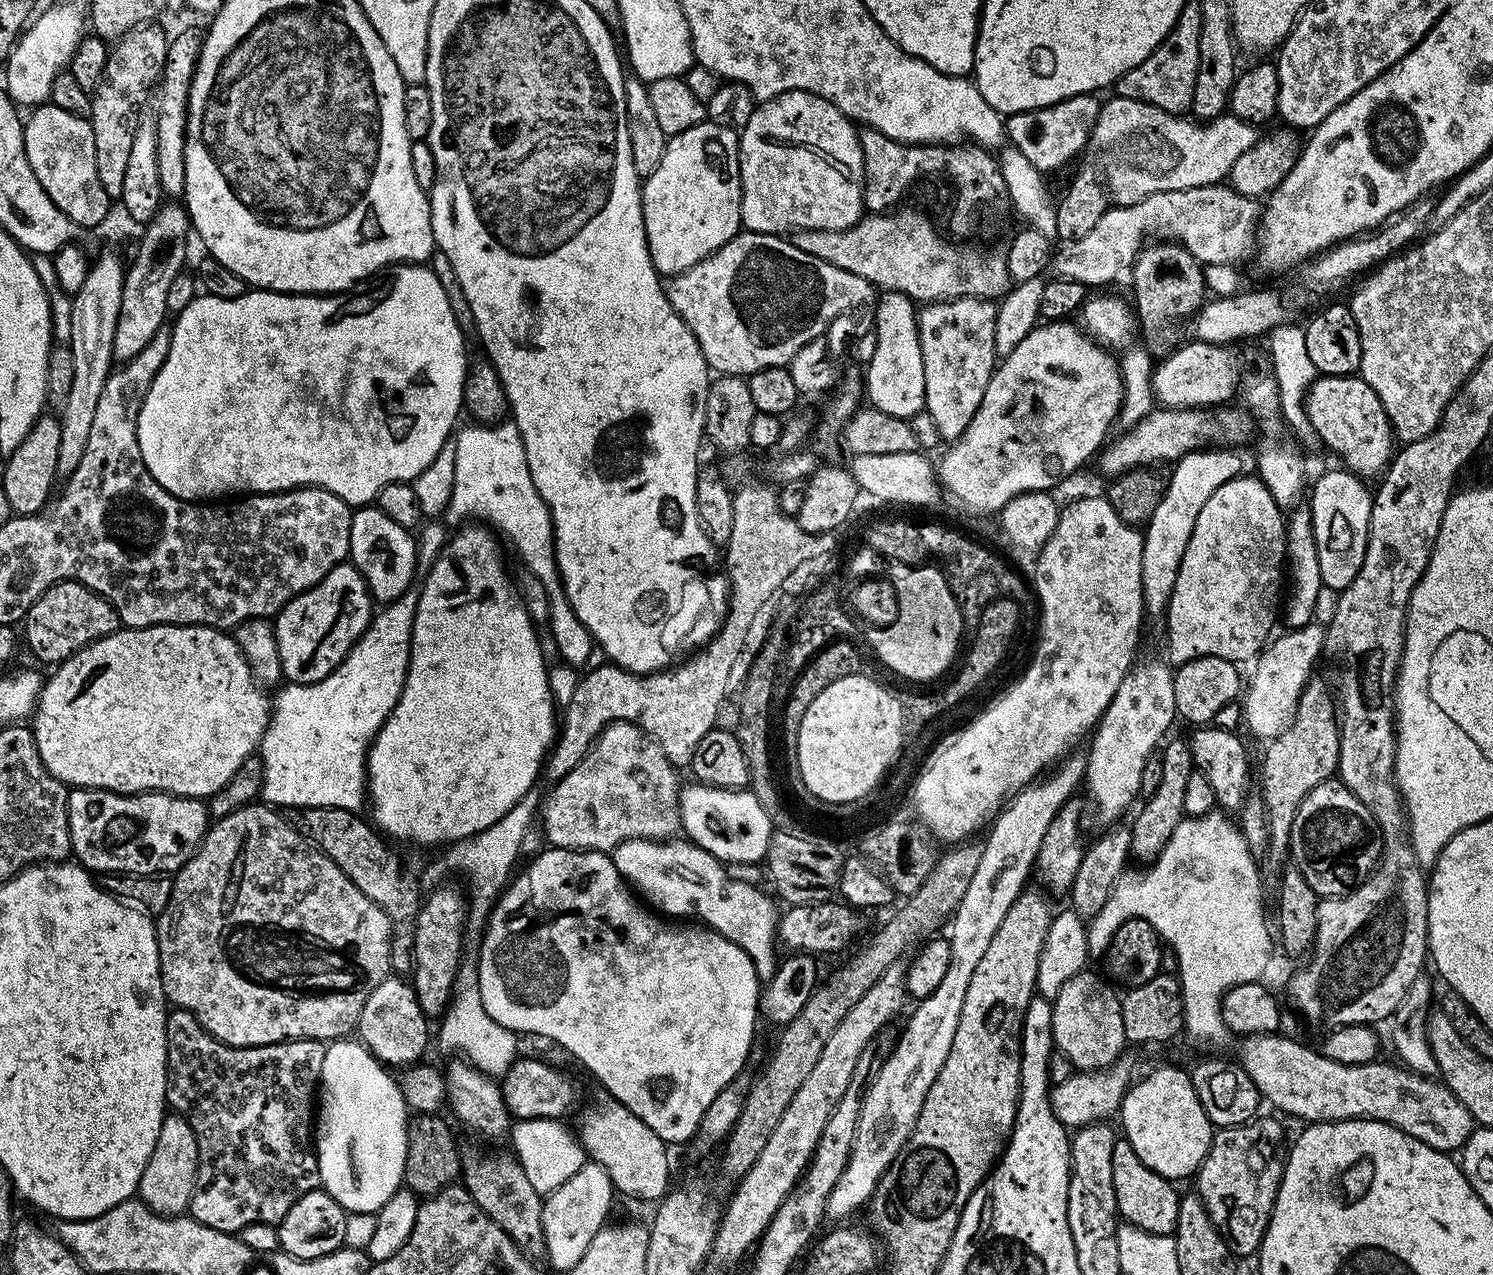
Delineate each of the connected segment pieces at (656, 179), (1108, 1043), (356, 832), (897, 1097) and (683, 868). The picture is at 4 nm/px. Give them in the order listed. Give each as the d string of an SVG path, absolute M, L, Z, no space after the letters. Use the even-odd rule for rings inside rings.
M711 122L671 137L662 162L640 190L642 218L652 264L661 277L690 270L741 231L740 137L737 129Z
M1091 970L1074 974L1052 1001L1052 1043L1059 1055L1068 1057L1073 1069L1082 1072L1109 1068L1126 1048L1121 997L1118 992L1116 994L1117 989L1103 978L1095 976Z
M310 806L287 809L286 819L292 829L311 844L315 844L350 878L366 898L378 902L392 923L392 972L408 974L412 970L412 935L416 929L416 916L420 912L422 891L416 876L400 861L393 845L363 815L334 806Z
M1074 755L1061 759L1058 766L1043 778L1027 784L1000 809L1000 815L987 829L988 837L982 840L984 849L982 859L978 861L978 870L962 902L956 907L946 932L946 939L950 942L950 966L946 966L946 975L942 977L942 982L938 982L938 990L915 1005L916 1009L900 1040L898 1036L894 1047L887 1053L888 1061L875 1069L867 1085L864 1099L860 1101L860 1117L846 1169L827 1200L826 1214L829 1219L844 1218L855 1208L863 1209L871 1200L872 1191L880 1183L882 1174L892 1165L906 1138L910 1138L918 1122L922 1102L926 1102L926 1094L930 1086L934 1086L934 1078L938 1078L938 1070L942 1070L946 1054L950 1054L950 1046L958 1030L958 1018L962 1014L962 1002L966 1002L966 989L970 987L970 978L974 978L974 969L986 955L990 938L994 938L998 926L1002 926L1006 910L1010 910L1020 893L1025 891L1028 876L1030 880L1036 866L1038 846L1042 846L1042 837L1046 835L1054 814L1058 814L1066 801L1073 799L1075 792L1072 791L1079 784L1081 787L1085 779L1085 757Z
M684 838L627 840L613 848L610 855L614 866L618 866L620 875L657 913L668 918L695 918L701 925L722 934L727 940L734 942L742 950L746 950L746 954L754 962L754 970L759 980L767 982L772 979L778 967L776 941L777 924L781 913L778 909L776 910L777 901L771 895L768 897L762 889L755 888L754 885L747 884L744 880L731 880L727 872L729 869L721 861Z

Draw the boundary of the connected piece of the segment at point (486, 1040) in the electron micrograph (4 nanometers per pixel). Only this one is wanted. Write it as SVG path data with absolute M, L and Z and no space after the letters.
M461 963L456 982L456 991L452 993L452 1003L448 1005L447 1013L442 1020L444 1025L440 1028L441 1050L452 1052L448 1054L456 1054L459 1053L456 1051L461 1048L462 1051L469 1052L469 1054L464 1054L467 1054L476 1062L484 1062L480 1060L511 1062L517 1059L517 1033L512 1032L506 1026L498 1026L498 1022L494 1022L494 1018L490 1018L490 1014L486 1014L486 1006L482 1006L482 994L478 990L475 963Z

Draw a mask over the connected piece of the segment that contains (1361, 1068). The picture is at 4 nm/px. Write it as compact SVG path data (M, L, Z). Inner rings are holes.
M1284 1035L1245 1036L1239 1041L1240 1067L1250 1074L1261 1097L1274 1107L1301 1116L1304 1122L1377 1120L1393 1124L1426 1146L1449 1154L1463 1149L1470 1138L1474 1130L1470 1110L1439 1079L1419 1076L1395 1063L1343 1064Z

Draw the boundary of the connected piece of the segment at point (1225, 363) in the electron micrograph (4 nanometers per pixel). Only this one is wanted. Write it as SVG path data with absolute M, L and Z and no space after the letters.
M1195 338L1189 344L1181 343L1163 357L1152 370L1152 394L1161 408L1215 409L1229 403L1232 395L1242 388L1240 360L1231 347L1208 344Z

